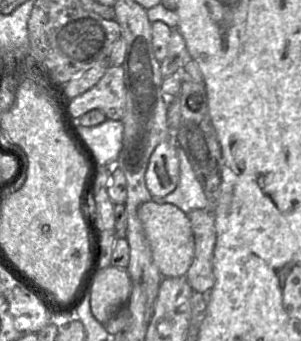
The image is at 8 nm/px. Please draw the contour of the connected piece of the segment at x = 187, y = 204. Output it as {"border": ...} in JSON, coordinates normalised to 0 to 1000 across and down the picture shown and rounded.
{"border":[[[581,422],[595,463],[595,534],[565,569],[538,581],[508,581],[525,595],[568,595],[615,625],[648,613],[694,610],[671,540],[658,528],[615,443]]]}

